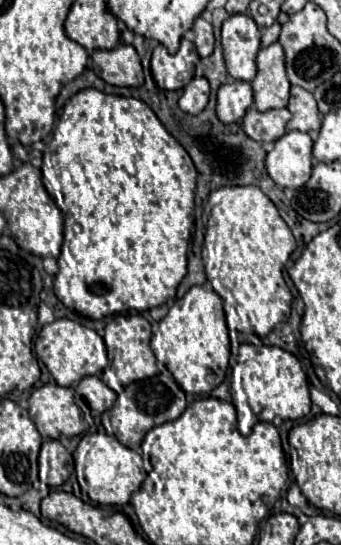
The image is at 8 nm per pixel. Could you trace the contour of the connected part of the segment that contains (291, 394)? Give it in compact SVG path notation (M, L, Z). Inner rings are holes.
M242 344L236 360L231 371L230 394L236 408L240 434L250 435L259 420L272 422L276 416L282 420L298 420L310 412L312 400L306 374L294 354L276 346Z

